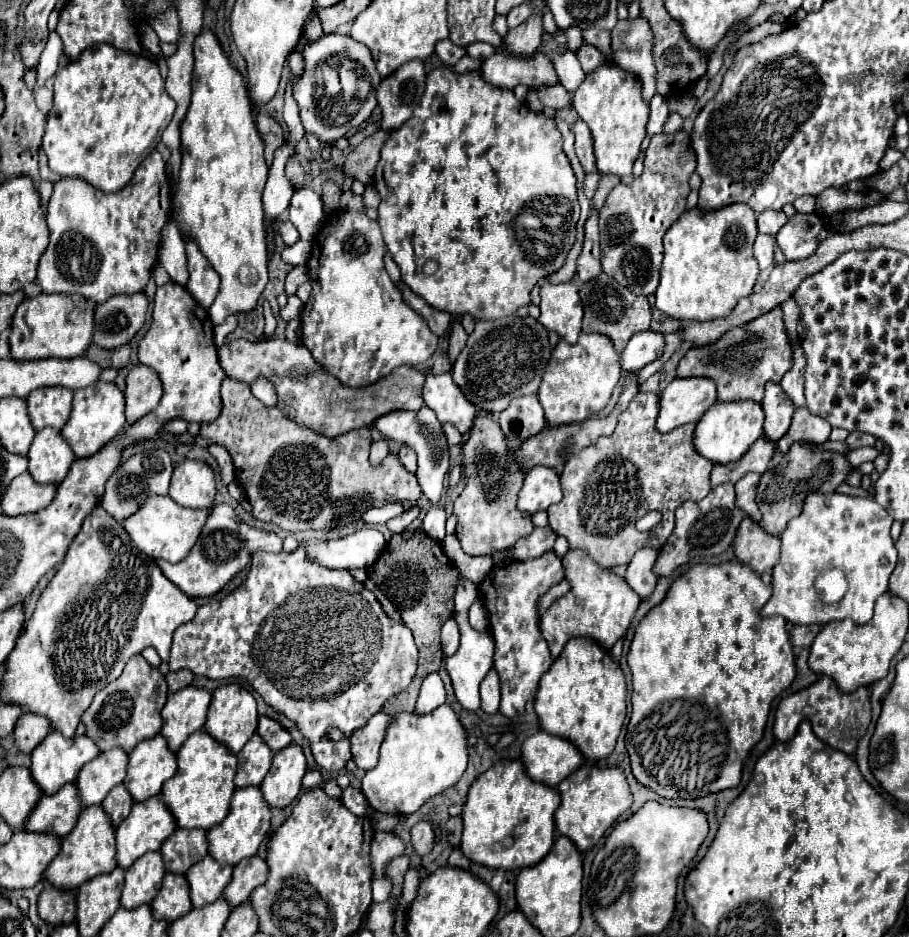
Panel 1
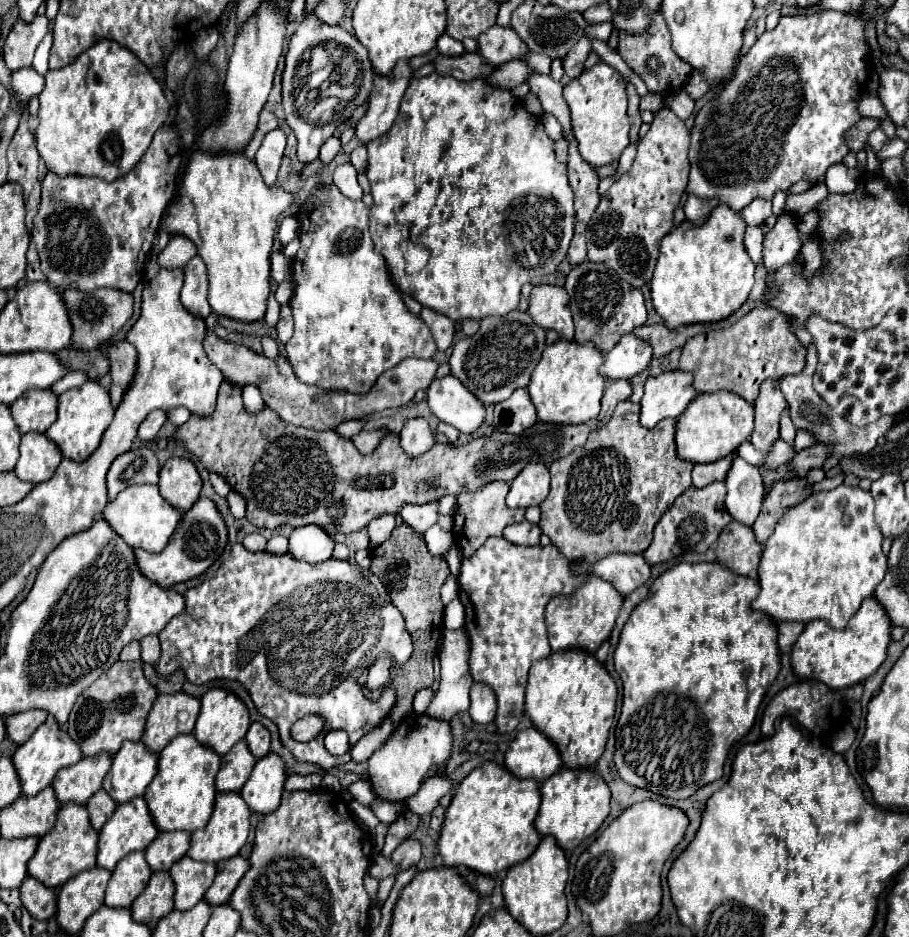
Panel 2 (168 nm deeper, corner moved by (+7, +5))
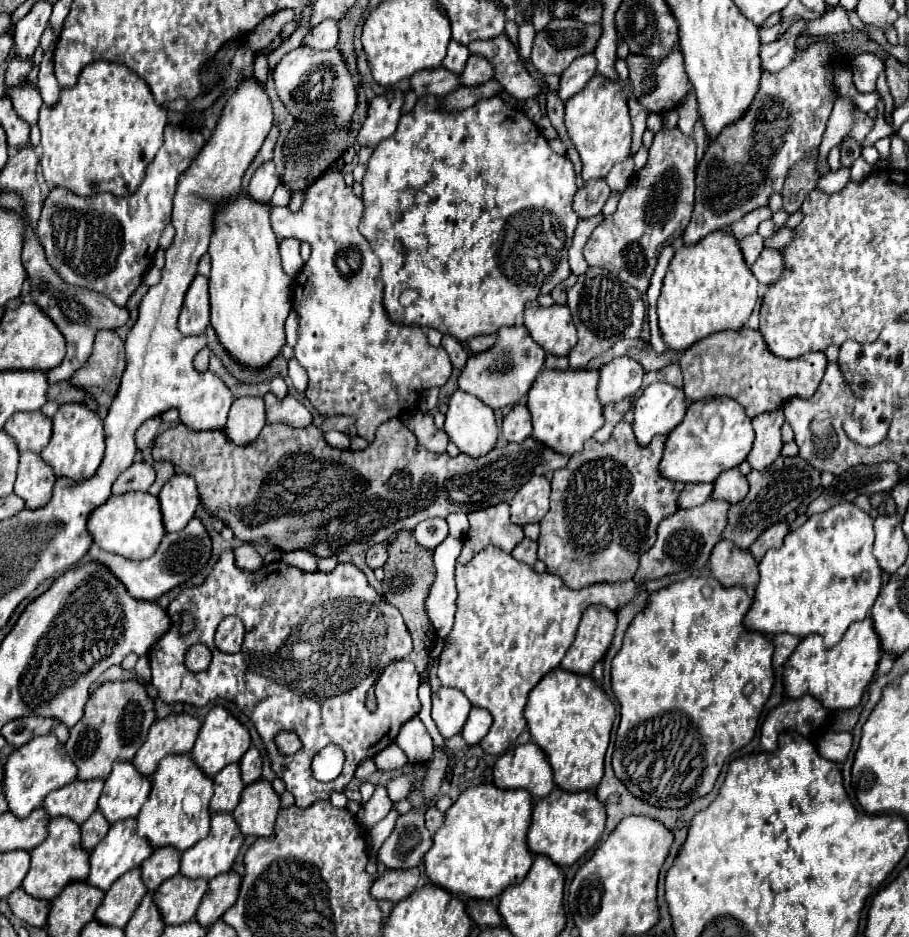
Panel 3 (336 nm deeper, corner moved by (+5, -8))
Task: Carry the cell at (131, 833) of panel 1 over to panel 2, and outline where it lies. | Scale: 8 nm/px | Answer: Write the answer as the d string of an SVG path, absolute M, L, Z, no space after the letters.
M137 797L137 799L131 799L127 803L121 803L117 805L113 817L105 823L105 827L99 831L99 851L97 851L97 865L103 867L103 869L109 869L113 871L115 865L125 857L129 855L131 851L143 851L147 849L147 845L157 837L159 829L153 821L153 815L147 807L147 801L143 797Z

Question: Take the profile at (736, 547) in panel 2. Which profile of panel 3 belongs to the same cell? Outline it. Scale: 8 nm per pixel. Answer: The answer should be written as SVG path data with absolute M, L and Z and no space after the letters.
M721 540L717 548L713 548L709 568L713 578L725 588L741 586L751 590L759 580L759 568L751 552L733 548L733 544L729 546L727 540Z

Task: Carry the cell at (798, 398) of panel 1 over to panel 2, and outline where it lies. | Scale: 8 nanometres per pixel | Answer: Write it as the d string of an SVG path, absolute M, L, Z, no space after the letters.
M807 347L807 363L805 363L805 369L797 375L785 375L779 379L779 387L785 395L785 401L789 405L789 411L791 411L791 419L795 423L797 429L807 429L807 431L813 431L817 441L823 441L823 443L835 443L835 457L845 457L845 455L853 455L853 453L867 453L875 447L877 439L881 435L885 435L889 429L891 429L891 423L893 419L891 417L883 417L881 423L875 423L875 425L867 425L867 427L855 427L851 423L847 423L843 417L835 415L825 403L823 399L819 399L819 395L815 395L815 389L811 387L811 377L813 377L813 371L815 371L815 359L817 359L817 351L815 347Z

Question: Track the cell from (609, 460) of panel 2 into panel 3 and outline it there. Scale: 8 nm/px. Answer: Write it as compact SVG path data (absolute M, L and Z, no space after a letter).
M619 422L611 438L603 444L593 438L585 442L585 450L569 458L569 462L555 470L551 480L551 510L539 522L539 560L545 562L549 574L557 574L565 586L581 590L599 582L627 582L633 578L641 556L655 544L657 526L661 520L677 510L677 496L683 484L659 476L659 462L665 446L665 436L655 436L649 446L641 448L633 440L631 424Z

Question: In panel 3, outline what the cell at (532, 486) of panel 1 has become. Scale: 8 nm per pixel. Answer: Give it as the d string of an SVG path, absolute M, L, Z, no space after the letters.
M533 476L521 486L511 502L513 524L525 526L529 522L539 522L549 512L549 482L545 476Z

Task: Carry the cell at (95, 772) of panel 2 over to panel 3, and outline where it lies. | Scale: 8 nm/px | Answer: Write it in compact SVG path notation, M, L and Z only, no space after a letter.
M75 780L59 790L49 792L43 802L43 808L51 818L67 816L75 824L83 824L97 810L97 800L101 790L103 790L103 780L91 780L91 782Z

